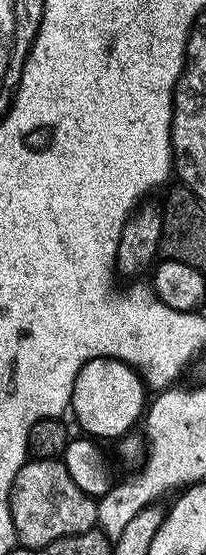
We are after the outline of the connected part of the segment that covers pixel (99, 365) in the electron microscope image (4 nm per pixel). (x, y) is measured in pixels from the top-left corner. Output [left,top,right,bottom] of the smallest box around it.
[70,357,149,443]

